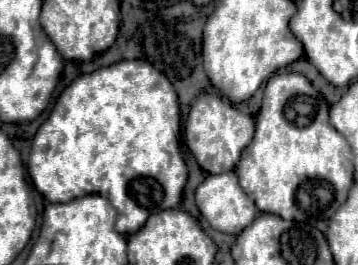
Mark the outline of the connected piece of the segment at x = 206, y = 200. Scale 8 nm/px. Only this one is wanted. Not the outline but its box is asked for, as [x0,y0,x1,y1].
[196,172,256,234]

